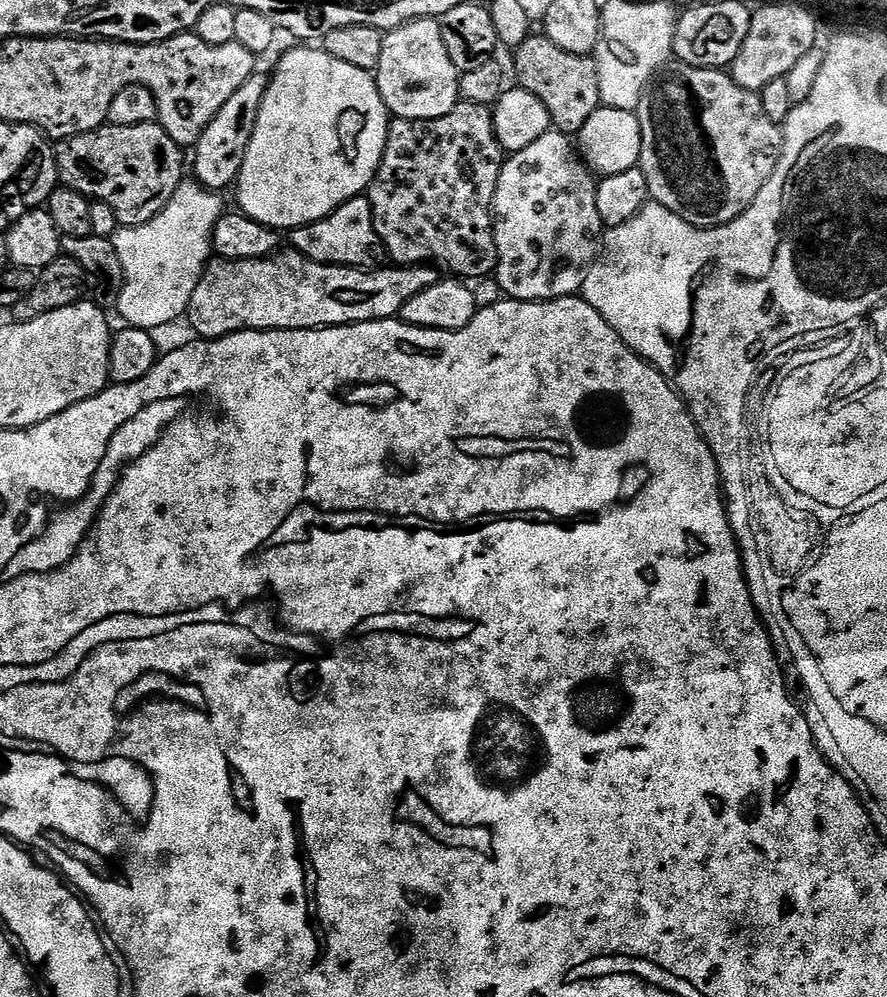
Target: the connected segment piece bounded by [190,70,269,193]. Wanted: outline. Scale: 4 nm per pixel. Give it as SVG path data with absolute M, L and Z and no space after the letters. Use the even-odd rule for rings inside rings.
M263 71L253 72L238 90L234 90L234 95L226 101L226 106L214 114L214 122L206 126L206 130L198 138L194 145L196 157L191 157L190 168L194 173L196 183L203 188L208 188L212 192L223 193L224 188L231 189L236 183L238 174L242 170L242 158L246 158L246 146L250 146L250 134L254 132L254 122L258 118L258 110L262 106L262 98L268 89L269 77L263 76Z

